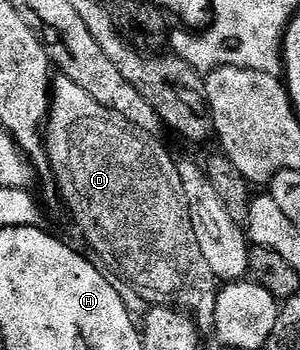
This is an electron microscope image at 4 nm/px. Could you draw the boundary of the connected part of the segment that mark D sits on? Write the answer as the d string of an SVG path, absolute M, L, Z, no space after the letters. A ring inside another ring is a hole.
M54 75L51 109L45 123L47 162L72 220L91 245L90 253L116 283L137 292L148 307L169 306L190 312L200 331L211 332L215 329L215 305L221 286L197 244L176 159L171 159L170 152L155 141L152 135L129 124L125 116L117 116L117 112L105 108L105 104L97 104L97 100L93 100L85 88L77 88L69 76Z

